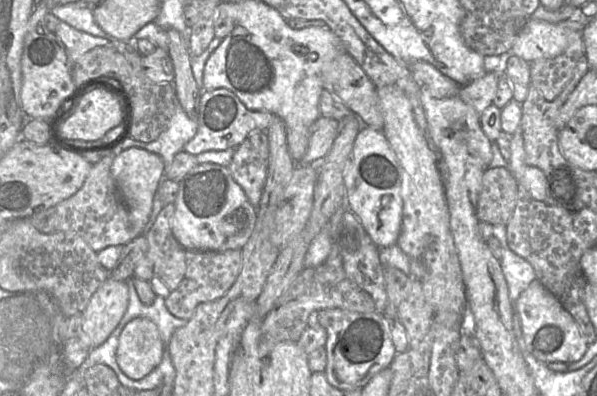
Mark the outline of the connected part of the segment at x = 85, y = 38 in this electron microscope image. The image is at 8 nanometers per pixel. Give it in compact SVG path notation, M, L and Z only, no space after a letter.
M66 22L58 25L54 33L66 48L73 62L78 61L84 54L97 47L113 45L113 40L116 40L94 36L77 30Z

